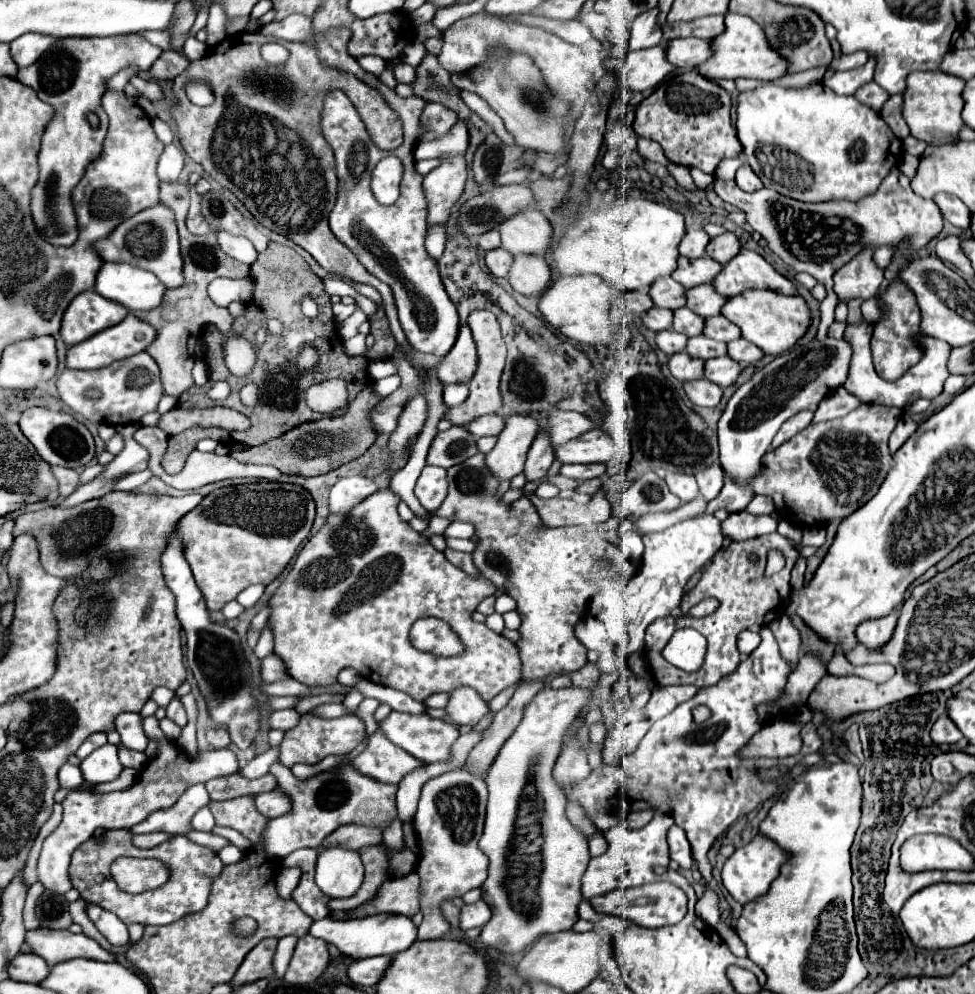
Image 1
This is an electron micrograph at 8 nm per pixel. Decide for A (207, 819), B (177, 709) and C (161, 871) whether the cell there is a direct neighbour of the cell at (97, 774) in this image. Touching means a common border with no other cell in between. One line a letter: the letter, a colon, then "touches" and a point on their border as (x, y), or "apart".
A: apart
B: apart
C: apart

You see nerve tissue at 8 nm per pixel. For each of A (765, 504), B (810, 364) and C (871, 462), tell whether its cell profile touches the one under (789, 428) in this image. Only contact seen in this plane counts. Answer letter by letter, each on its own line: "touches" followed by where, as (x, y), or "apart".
A: apart
B: touches (786, 421)
C: touches (790, 437)

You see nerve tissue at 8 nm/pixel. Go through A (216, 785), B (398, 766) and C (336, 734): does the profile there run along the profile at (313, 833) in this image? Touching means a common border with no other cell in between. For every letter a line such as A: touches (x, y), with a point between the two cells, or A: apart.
A: touches (275, 777)
B: touches (371, 776)
C: touches (284, 764)

